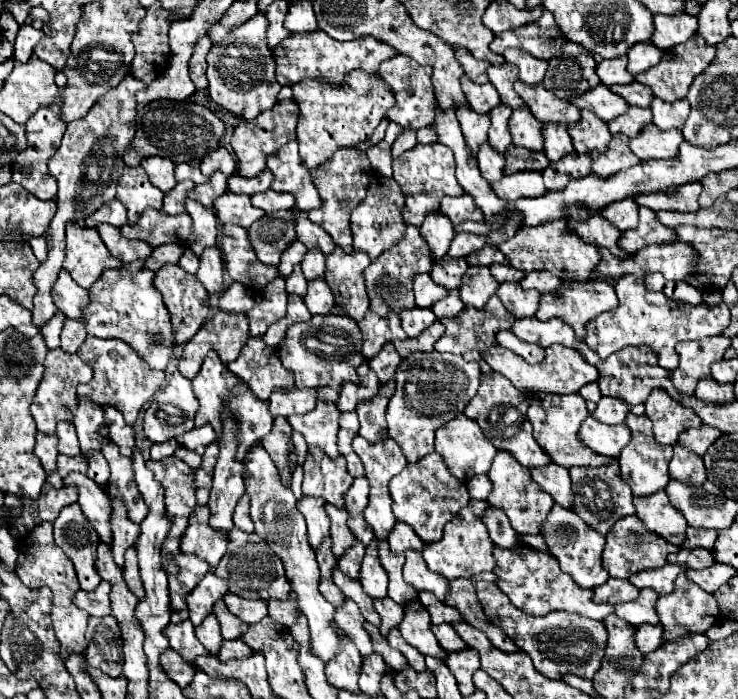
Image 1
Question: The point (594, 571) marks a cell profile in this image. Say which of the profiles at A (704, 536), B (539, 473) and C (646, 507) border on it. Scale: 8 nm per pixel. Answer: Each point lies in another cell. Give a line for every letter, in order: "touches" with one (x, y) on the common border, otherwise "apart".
A: apart
B: touches (562, 505)
C: apart

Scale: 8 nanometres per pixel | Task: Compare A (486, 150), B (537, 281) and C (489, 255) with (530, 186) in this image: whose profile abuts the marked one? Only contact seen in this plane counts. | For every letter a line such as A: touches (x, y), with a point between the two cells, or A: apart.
A: touches (497, 180)
B: apart
C: apart

